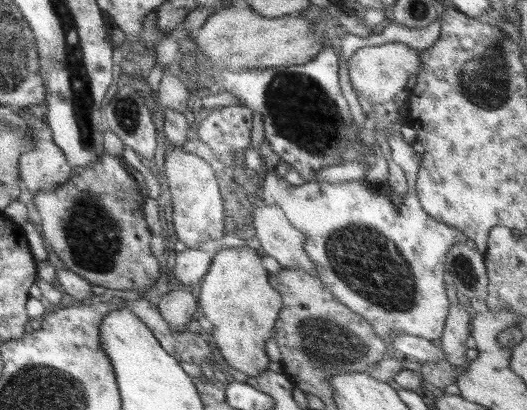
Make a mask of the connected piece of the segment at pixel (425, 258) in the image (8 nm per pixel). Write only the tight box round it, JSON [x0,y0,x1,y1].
[260,131,470,346]

